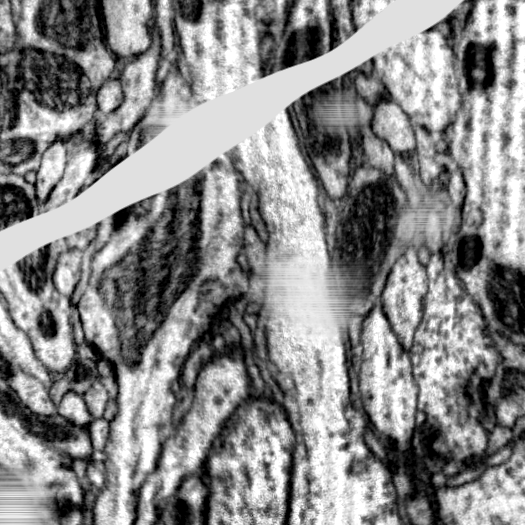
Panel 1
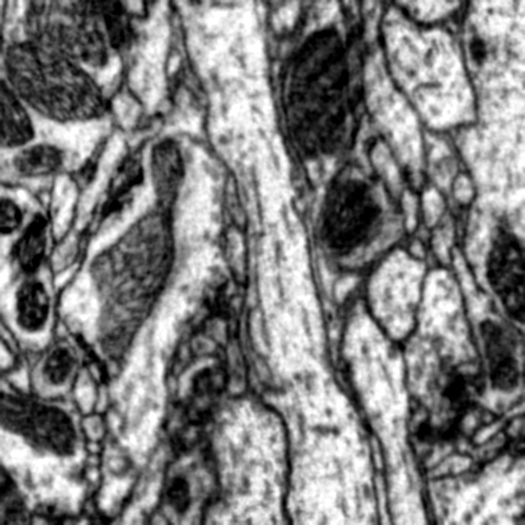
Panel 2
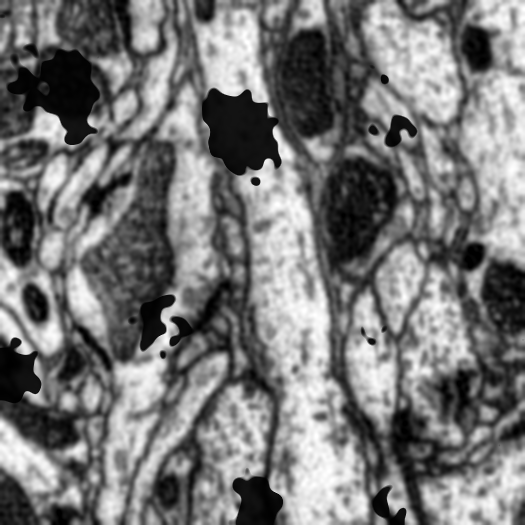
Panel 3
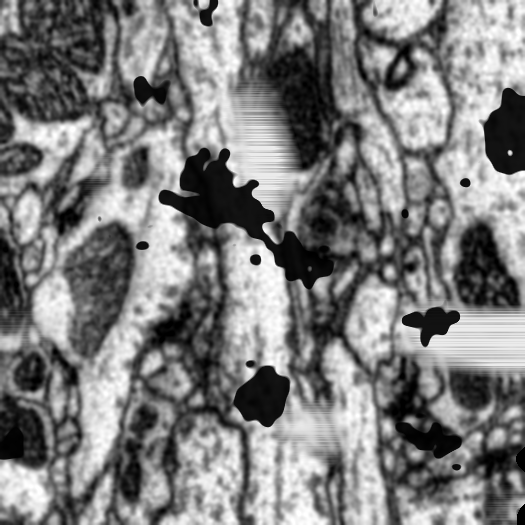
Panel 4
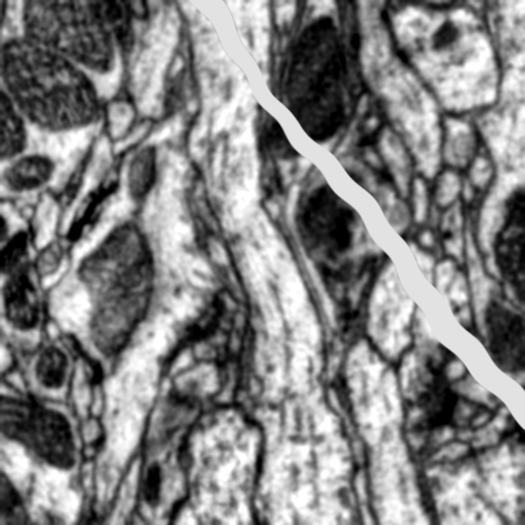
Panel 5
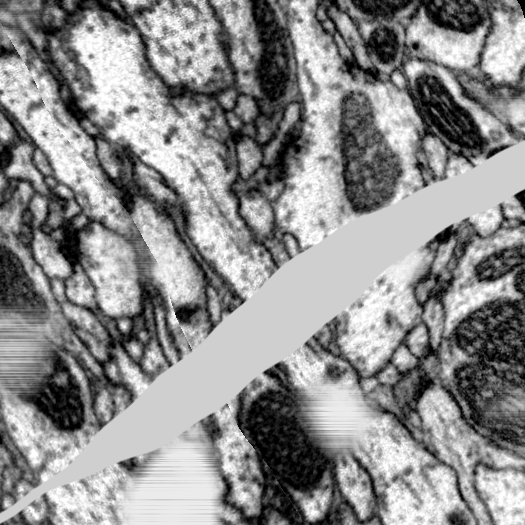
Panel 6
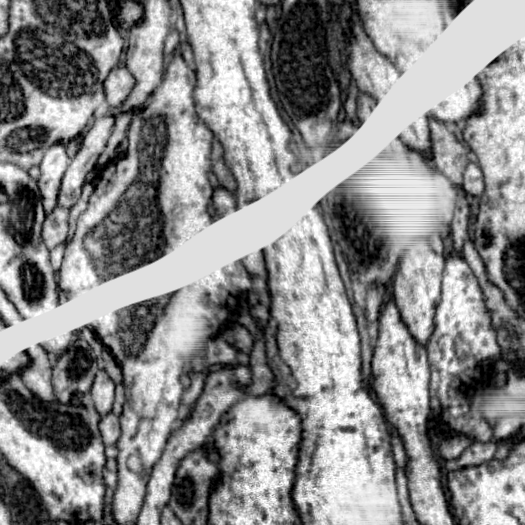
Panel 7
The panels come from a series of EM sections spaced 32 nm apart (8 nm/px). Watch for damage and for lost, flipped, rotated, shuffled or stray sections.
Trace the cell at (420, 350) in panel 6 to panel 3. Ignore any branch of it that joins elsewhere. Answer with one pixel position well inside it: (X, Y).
(127, 105)

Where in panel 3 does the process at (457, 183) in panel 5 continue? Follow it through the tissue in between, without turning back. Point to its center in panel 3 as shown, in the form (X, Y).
(437, 211)

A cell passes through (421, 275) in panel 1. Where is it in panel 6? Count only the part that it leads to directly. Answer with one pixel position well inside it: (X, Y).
(112, 268)

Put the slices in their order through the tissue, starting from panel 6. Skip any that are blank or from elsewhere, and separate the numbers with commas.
6, 4, 5, 2, 7, 3, 1

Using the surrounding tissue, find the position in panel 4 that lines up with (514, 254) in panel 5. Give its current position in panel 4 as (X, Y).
(476, 291)

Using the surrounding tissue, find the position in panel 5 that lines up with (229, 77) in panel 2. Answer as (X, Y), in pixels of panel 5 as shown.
(226, 80)

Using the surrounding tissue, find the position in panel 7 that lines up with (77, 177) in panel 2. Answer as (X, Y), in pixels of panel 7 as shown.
(66, 153)

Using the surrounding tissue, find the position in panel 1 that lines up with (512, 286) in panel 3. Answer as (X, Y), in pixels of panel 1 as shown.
(513, 282)

